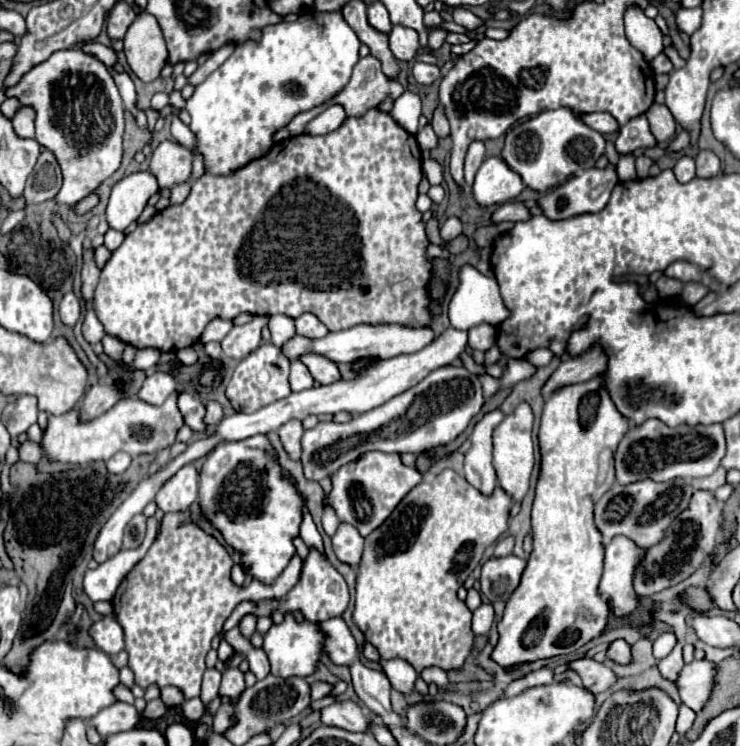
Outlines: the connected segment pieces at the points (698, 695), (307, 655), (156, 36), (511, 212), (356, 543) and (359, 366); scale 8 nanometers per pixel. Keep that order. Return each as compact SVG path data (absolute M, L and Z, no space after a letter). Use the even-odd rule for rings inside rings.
M709 659L685 665L677 679L677 691L681 695L681 701L699 713L713 695L715 677L717 677L717 667Z
M291 611L283 615L281 623L273 623L265 633L263 651L269 657L271 673L277 677L309 677L317 671L317 663L325 655L323 645L327 641L327 633L319 627L319 623L311 623L307 619L297 621Z
M141 11L129 25L123 43L123 51L133 73L141 81L157 79L167 61L167 45L157 19L147 11Z
M511 201L501 205L495 213L493 213L493 223L501 223L501 221L529 221L531 219L531 211L527 209L527 205L523 201Z
M341 523L337 533L333 535L333 549L339 561L357 567L363 555L363 537L351 525Z
M359 357L359 359L355 359L355 361L351 363L351 371L363 373L363 371L367 371L369 367L373 367L373 365L377 365L377 363L379 363L377 357Z

